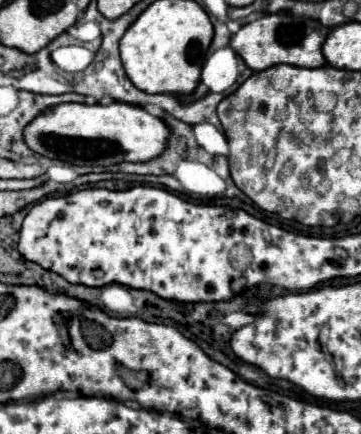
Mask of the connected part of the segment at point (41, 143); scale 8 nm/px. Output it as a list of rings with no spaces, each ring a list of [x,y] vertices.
[[[113,102],[109,106],[57,104],[57,106],[51,106],[49,110],[41,112],[39,116],[35,116],[23,130],[25,144],[35,154],[41,154],[41,156],[47,156],[53,160],[57,158],[61,162],[77,164],[77,166],[91,166],[91,164],[109,166],[109,164],[117,164],[117,162],[147,162],[165,150],[167,136],[169,136],[169,130],[161,118],[151,116],[141,106],[133,106],[133,104],[125,104],[125,102]]]

